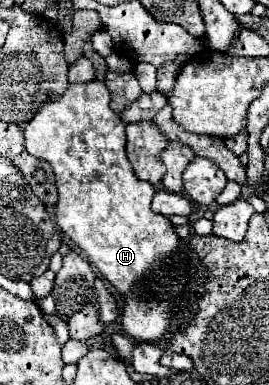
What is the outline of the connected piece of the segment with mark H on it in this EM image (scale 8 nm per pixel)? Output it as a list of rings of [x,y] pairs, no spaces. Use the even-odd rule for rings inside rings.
[[[90,81],[86,85],[70,85],[58,99],[42,105],[24,131],[26,151],[34,157],[46,159],[56,175],[58,203],[56,225],[70,241],[82,249],[88,261],[114,285],[122,287],[124,309],[122,327],[128,327],[130,339],[138,343],[166,341],[170,323],[174,319],[188,319],[190,309],[184,309],[186,297],[190,297],[190,285],[198,279],[198,269],[192,269],[186,259],[178,259],[180,237],[168,217],[152,211],[154,185],[136,179],[132,165],[126,157],[126,133],[122,119],[110,109],[110,91],[102,81]],[[166,259],[172,259],[172,267],[166,269]]]

